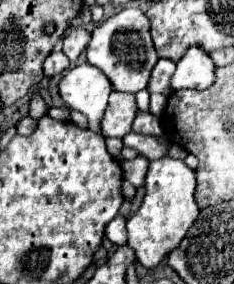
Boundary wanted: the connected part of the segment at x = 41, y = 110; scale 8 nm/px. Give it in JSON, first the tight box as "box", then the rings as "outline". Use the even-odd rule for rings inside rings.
{"box":[29,91,47,119],"outline":[[[35,91],[35,93],[33,93],[33,97],[31,97],[29,115],[31,115],[31,117],[35,117],[35,119],[39,119],[39,117],[43,117],[45,113],[47,113],[47,105],[43,103],[43,99],[41,99],[41,93],[39,93],[39,91]]]}

